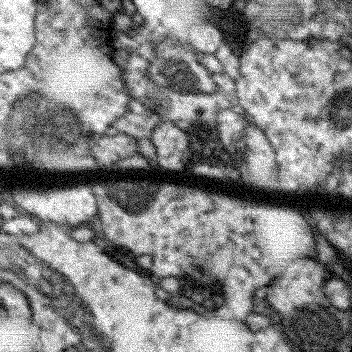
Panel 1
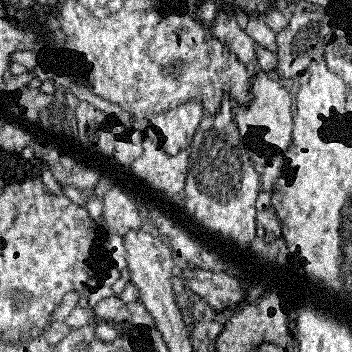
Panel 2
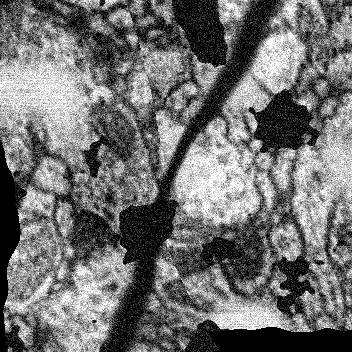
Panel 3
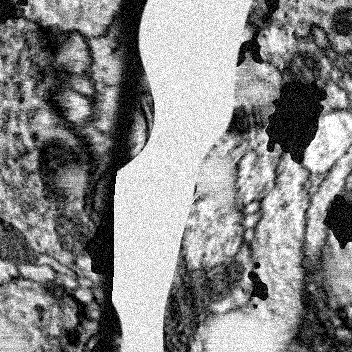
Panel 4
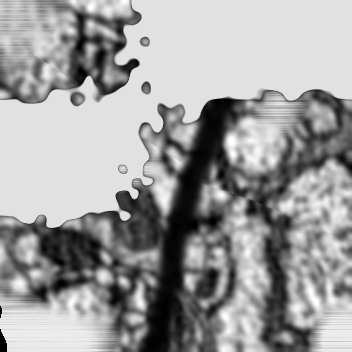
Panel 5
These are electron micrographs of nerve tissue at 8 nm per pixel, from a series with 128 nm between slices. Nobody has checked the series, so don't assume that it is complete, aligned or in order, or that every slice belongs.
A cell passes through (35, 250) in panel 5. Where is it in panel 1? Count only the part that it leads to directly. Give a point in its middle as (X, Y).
(205, 37)

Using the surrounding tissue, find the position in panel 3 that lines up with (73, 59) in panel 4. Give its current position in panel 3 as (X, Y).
(121, 41)

